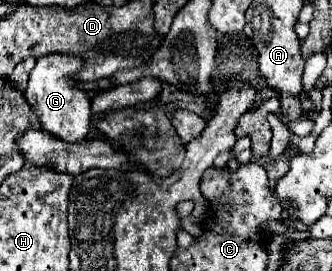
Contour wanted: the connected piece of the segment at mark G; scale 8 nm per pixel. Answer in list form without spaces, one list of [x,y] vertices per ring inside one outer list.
[[[64,54],[42,56],[36,60],[36,66],[30,72],[28,88],[24,90],[28,104],[32,106],[34,114],[40,120],[40,128],[64,142],[84,142],[90,130],[90,114],[92,114],[90,98],[84,90],[74,88],[76,82],[70,78],[80,68],[82,60],[78,60],[76,56],[64,56]]]

